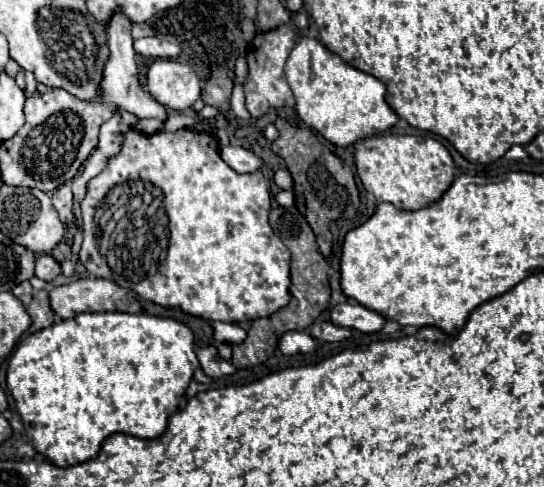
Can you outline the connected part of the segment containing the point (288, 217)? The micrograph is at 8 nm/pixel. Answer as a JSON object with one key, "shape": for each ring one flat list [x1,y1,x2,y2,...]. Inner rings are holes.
{"shape":[[273,208,269,214,269,224,273,228,273,232,285,242,287,248,291,248,293,258,291,258,291,302,281,308,279,312,275,312,269,318,257,318,251,322,251,328,247,332,247,338,243,344,233,346,233,358,231,362,237,368,249,368,249,366,257,366,263,364,275,350,277,350,277,338,281,338,285,332,291,330,305,330,313,324,313,320,329,306,329,298,331,298,331,288,329,288,329,280,327,280,327,262,325,258,317,252,317,242,315,242,315,234,309,228,305,216,295,208]]}

